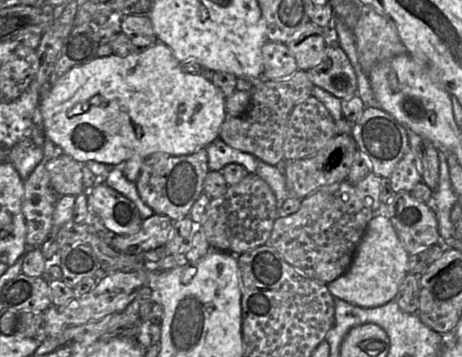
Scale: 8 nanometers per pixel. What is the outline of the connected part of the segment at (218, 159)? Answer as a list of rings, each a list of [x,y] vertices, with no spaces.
[[[220,138],[211,142],[206,150],[210,171],[221,171],[227,164],[238,163],[243,165],[248,173],[256,173],[259,160],[255,156],[234,149]]]

